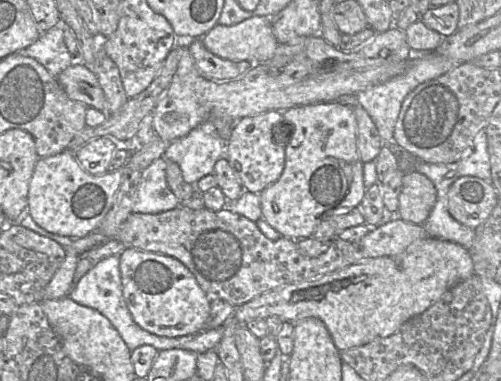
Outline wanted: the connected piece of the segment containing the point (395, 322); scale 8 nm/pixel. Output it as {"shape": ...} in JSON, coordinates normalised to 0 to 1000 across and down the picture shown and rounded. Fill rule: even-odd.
{"shape":[[[848,622],[828,633],[792,675],[735,680],[623,735],[565,748],[525,769],[469,808],[461,837],[475,853],[489,853],[497,843],[531,840],[541,829],[585,850],[619,832],[635,835],[649,850],[673,916],[683,921],[733,903],[750,887],[780,882],[810,843],[872,793],[904,748],[944,722],[944,688],[928,648],[900,633]]]}

